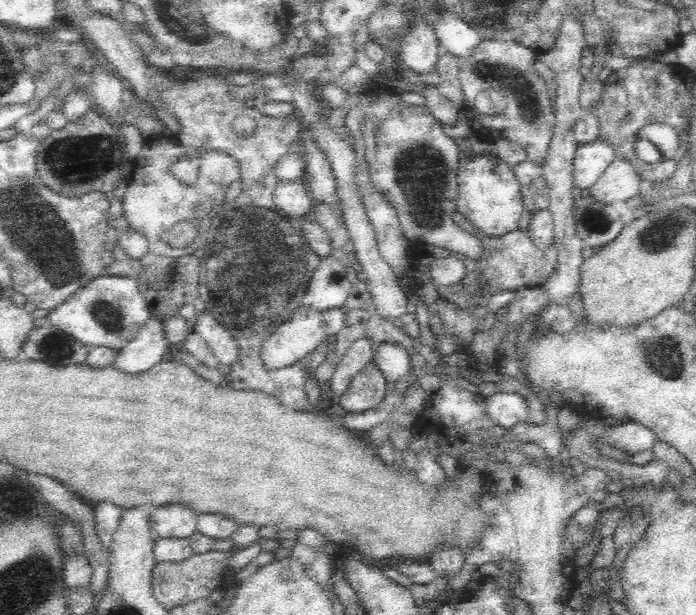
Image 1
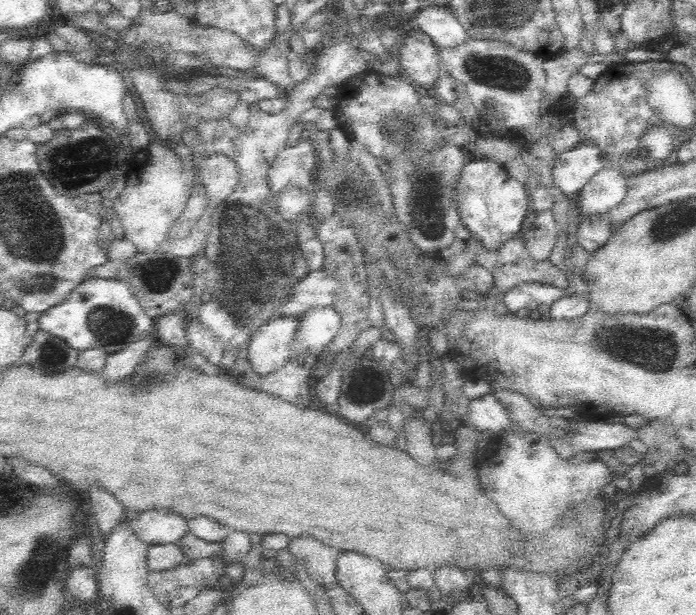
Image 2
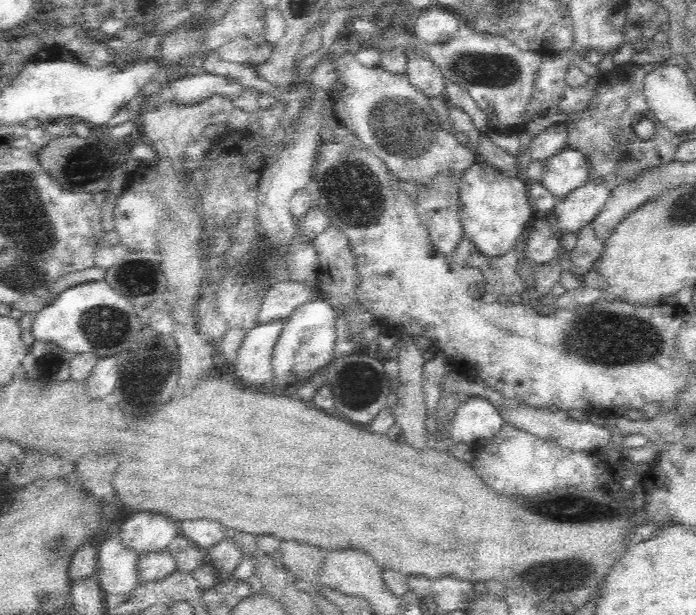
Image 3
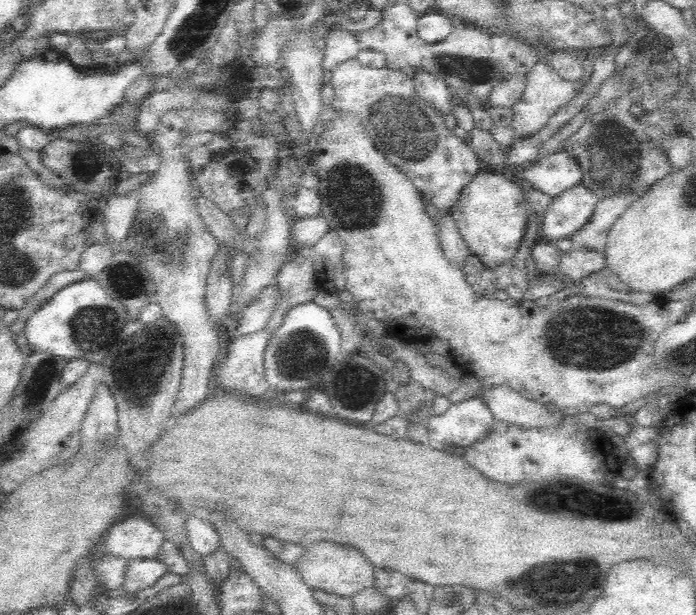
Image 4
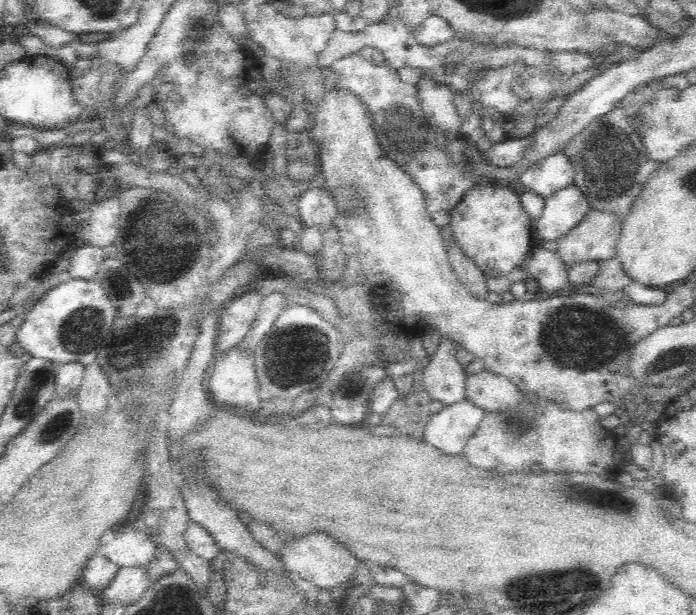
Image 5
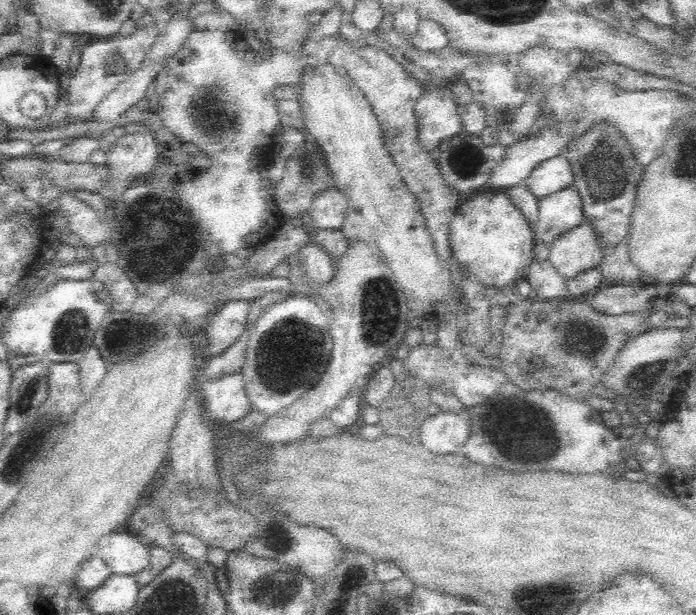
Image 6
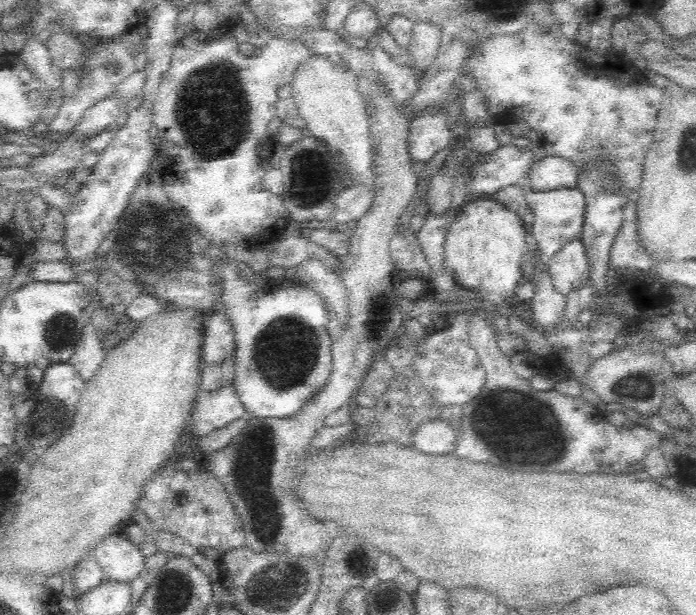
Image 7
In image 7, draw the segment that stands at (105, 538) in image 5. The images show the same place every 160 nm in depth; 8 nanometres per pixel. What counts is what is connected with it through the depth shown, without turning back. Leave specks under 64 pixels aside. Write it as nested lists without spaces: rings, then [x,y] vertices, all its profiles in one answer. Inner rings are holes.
[[[121,530],[96,545],[90,556],[100,565],[105,580],[130,584],[144,570],[146,554]]]

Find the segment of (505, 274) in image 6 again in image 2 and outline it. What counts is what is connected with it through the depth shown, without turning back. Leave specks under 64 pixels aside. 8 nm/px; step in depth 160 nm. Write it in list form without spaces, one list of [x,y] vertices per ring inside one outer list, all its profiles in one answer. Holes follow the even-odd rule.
[[[488,159],[465,164],[455,191],[461,223],[480,241],[484,249],[496,250],[518,234],[526,218],[529,195],[525,185],[512,178],[503,164]]]

